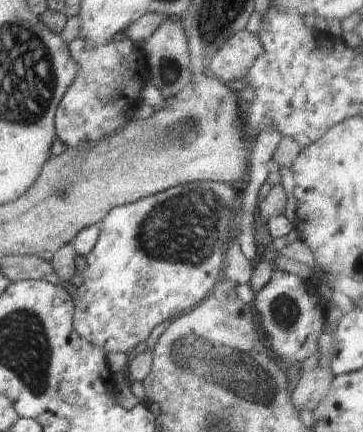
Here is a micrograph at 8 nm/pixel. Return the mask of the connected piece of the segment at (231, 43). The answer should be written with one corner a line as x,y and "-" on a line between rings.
243,29
228,38
219,48
219,52
209,64
210,73
223,82
239,80
247,76
253,62
261,54
263,46
258,36

